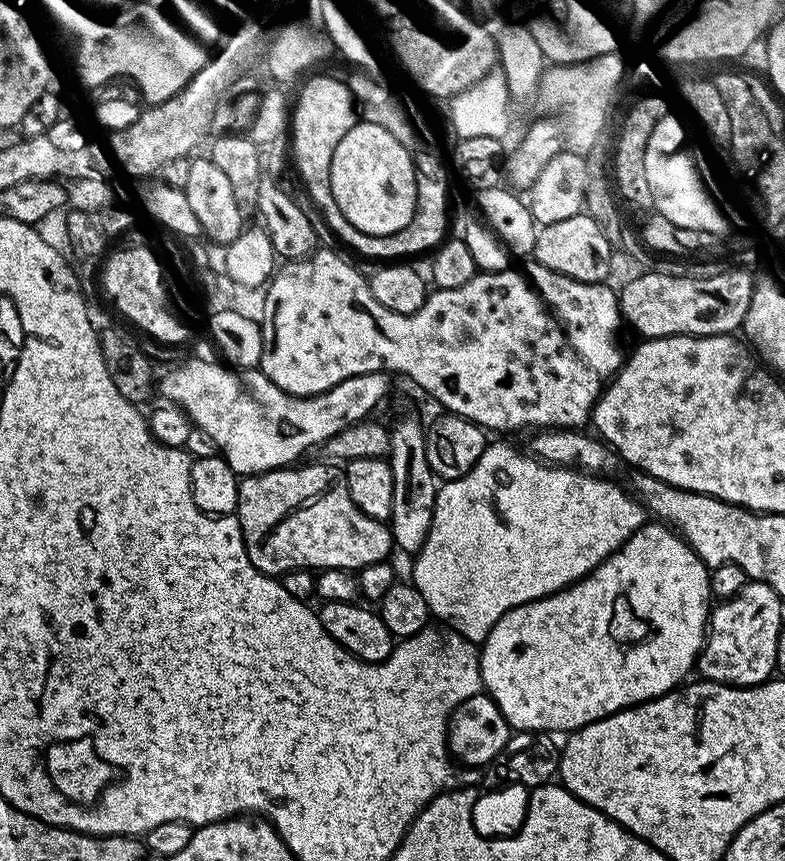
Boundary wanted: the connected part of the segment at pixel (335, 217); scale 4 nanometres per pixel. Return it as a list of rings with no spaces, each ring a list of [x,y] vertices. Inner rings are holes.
[[[421,167],[416,177],[416,209],[412,215],[412,221],[400,232],[392,236],[371,237],[354,227],[338,210],[338,202],[326,202],[323,200],[318,205],[318,212],[324,215],[324,220],[353,248],[364,256],[373,256],[376,262],[396,262],[401,258],[412,258],[419,252],[431,253],[445,239],[444,231],[448,228],[448,179],[450,172],[447,167],[441,172],[427,172]]]

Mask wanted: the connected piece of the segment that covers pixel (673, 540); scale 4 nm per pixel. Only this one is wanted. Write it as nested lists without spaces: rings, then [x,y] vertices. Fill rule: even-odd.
[[[646,522],[624,543],[617,552],[611,552],[593,572],[587,572],[580,580],[575,580],[566,588],[560,588],[549,596],[519,605],[498,618],[495,626],[488,632],[487,638],[480,648],[480,669],[484,679],[487,695],[502,710],[509,729],[516,732],[547,732],[549,734],[571,734],[578,728],[585,728],[588,724],[598,722],[607,716],[626,708],[634,708],[647,702],[656,700],[673,691],[681,683],[680,680],[688,671],[693,671],[698,657],[704,647],[708,622],[710,619],[710,603],[713,599],[708,577],[710,569],[698,558],[696,551],[680,537],[674,528],[659,522]]]

